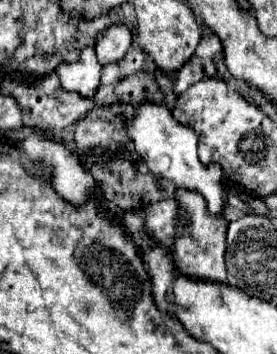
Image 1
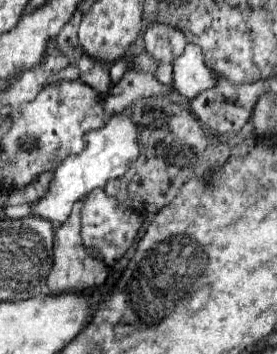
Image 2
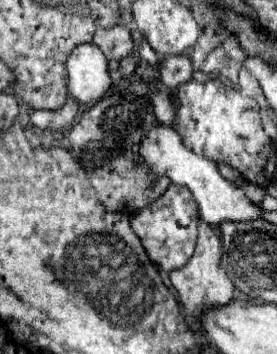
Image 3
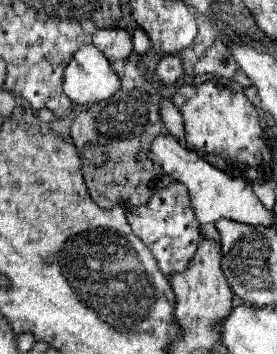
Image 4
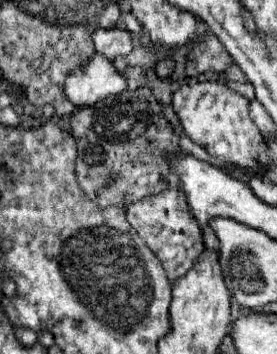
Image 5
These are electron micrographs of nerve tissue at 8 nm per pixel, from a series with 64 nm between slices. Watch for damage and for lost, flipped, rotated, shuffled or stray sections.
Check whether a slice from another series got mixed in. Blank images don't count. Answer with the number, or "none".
none

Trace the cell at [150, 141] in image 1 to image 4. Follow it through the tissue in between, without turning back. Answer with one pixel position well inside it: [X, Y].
[215, 196]

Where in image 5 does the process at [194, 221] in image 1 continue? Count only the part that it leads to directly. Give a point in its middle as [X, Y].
[200, 317]

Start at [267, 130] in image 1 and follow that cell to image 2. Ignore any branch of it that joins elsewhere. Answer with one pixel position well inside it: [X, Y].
[42, 133]

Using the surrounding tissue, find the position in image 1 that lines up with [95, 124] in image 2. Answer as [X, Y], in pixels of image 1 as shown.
[181, 124]

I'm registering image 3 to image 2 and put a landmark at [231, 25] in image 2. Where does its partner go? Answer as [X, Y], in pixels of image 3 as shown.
[45, 25]

